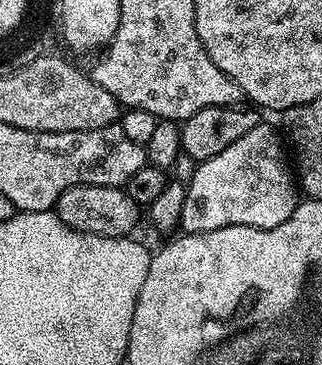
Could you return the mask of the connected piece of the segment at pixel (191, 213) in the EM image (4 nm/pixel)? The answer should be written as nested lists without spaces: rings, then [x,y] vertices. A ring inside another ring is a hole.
[[[259,122],[255,128],[248,130],[244,138],[232,142],[225,150],[220,150],[216,158],[208,158],[197,165],[186,184],[186,197],[182,211],[183,233],[211,232],[224,226],[252,226],[253,228],[275,228],[280,222],[288,222],[300,203],[300,192],[296,187],[295,177],[289,163],[281,164],[283,141],[266,122]]]

